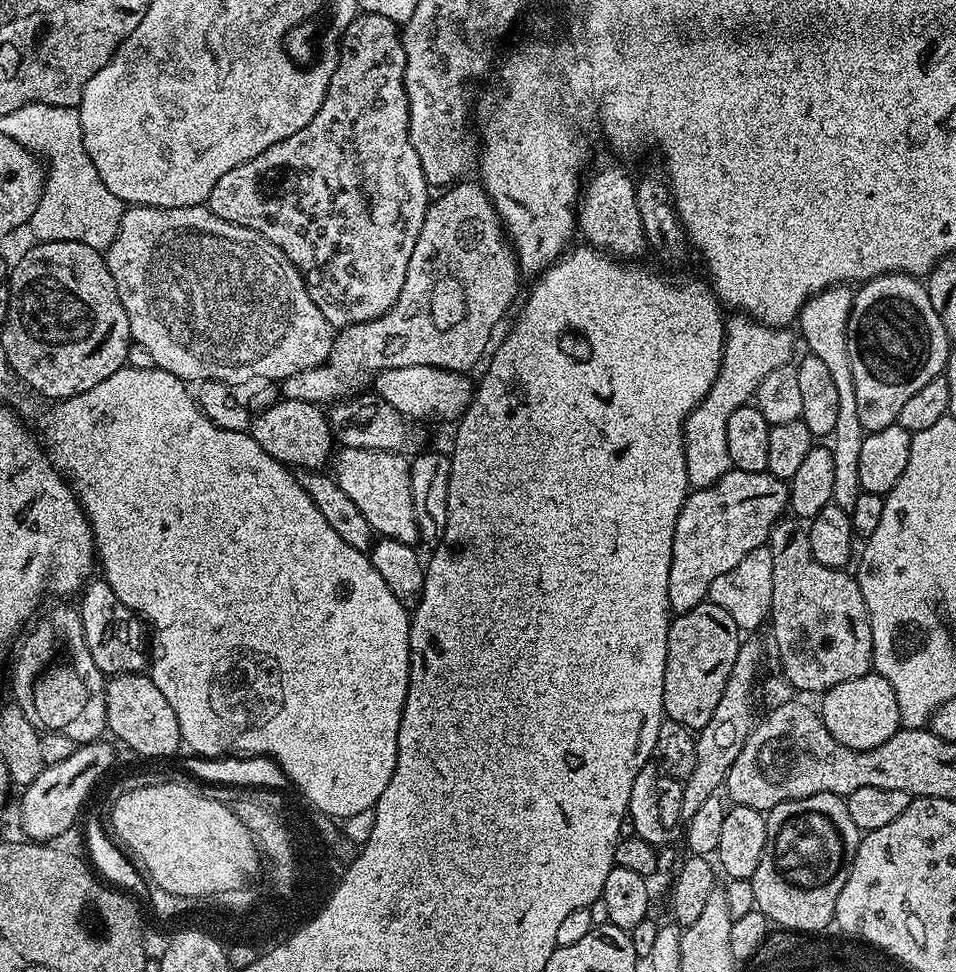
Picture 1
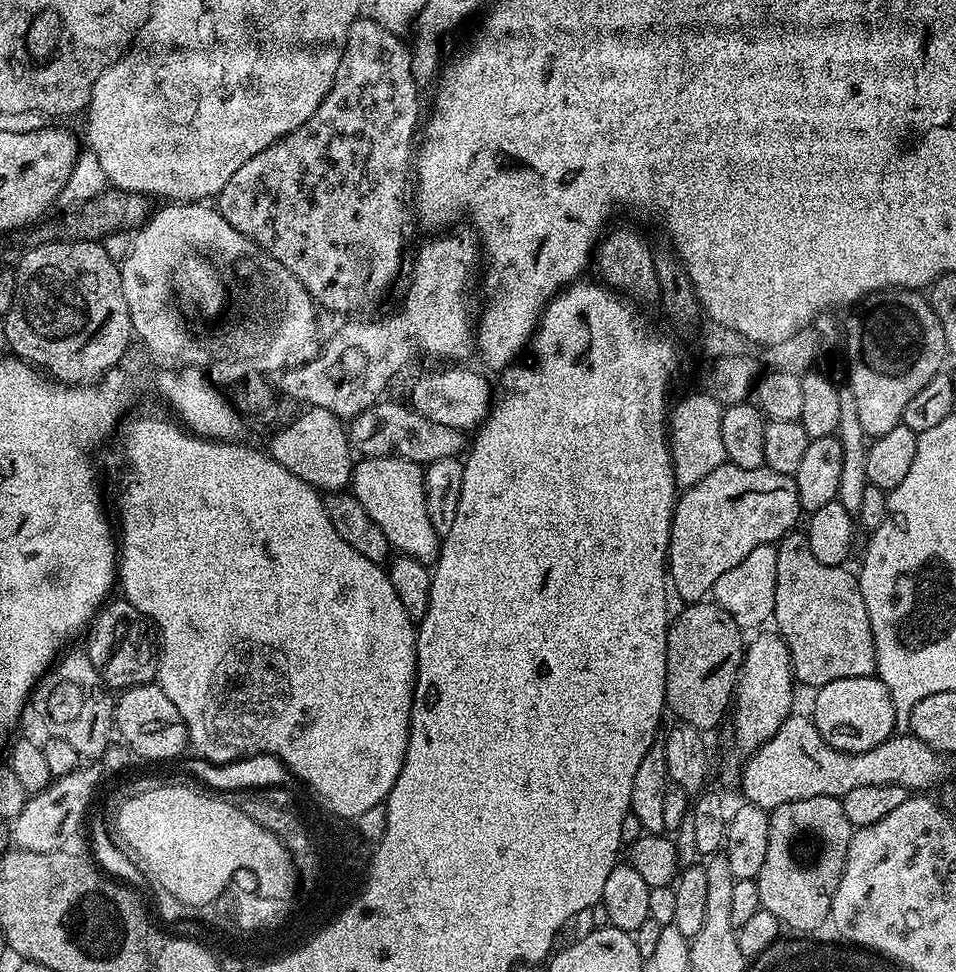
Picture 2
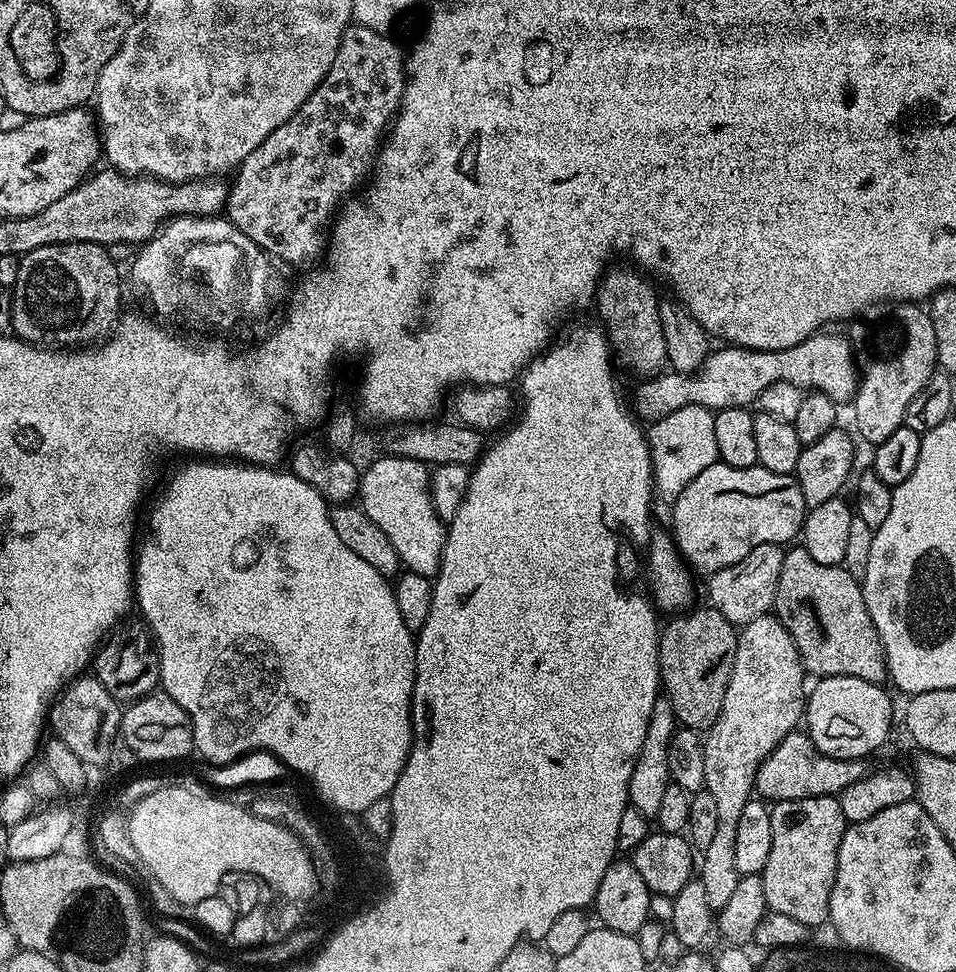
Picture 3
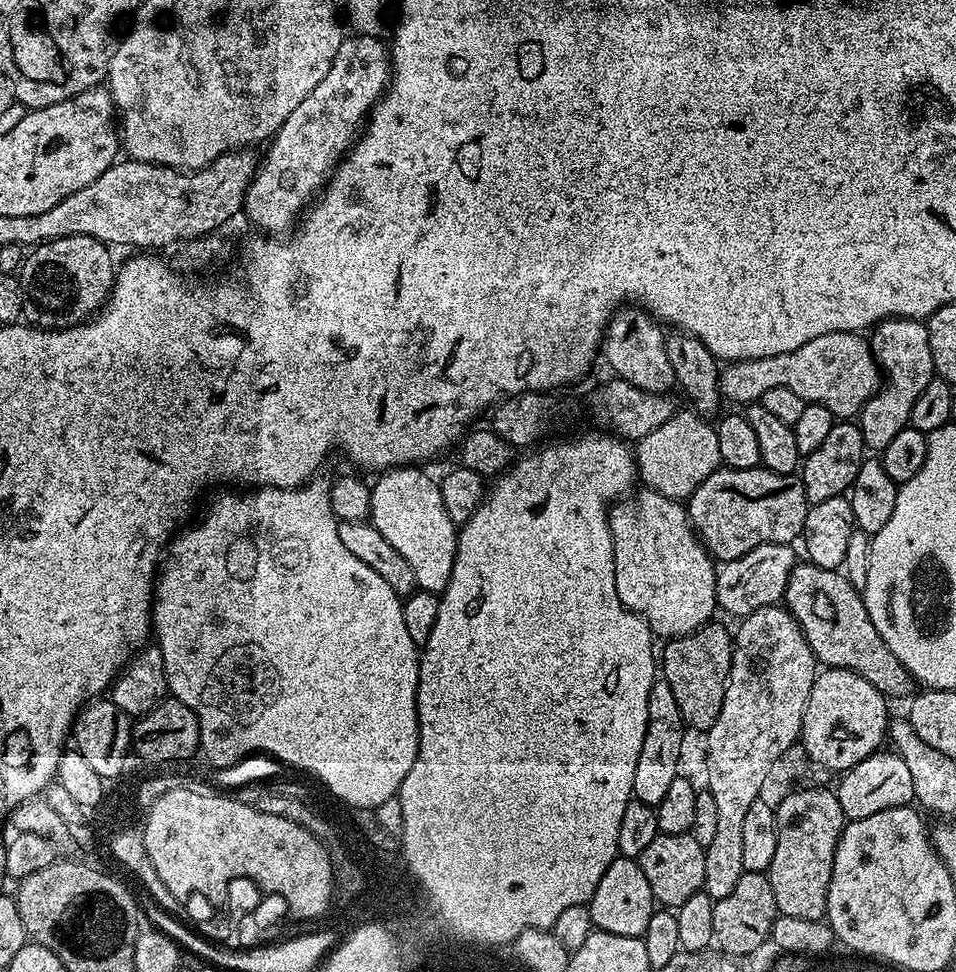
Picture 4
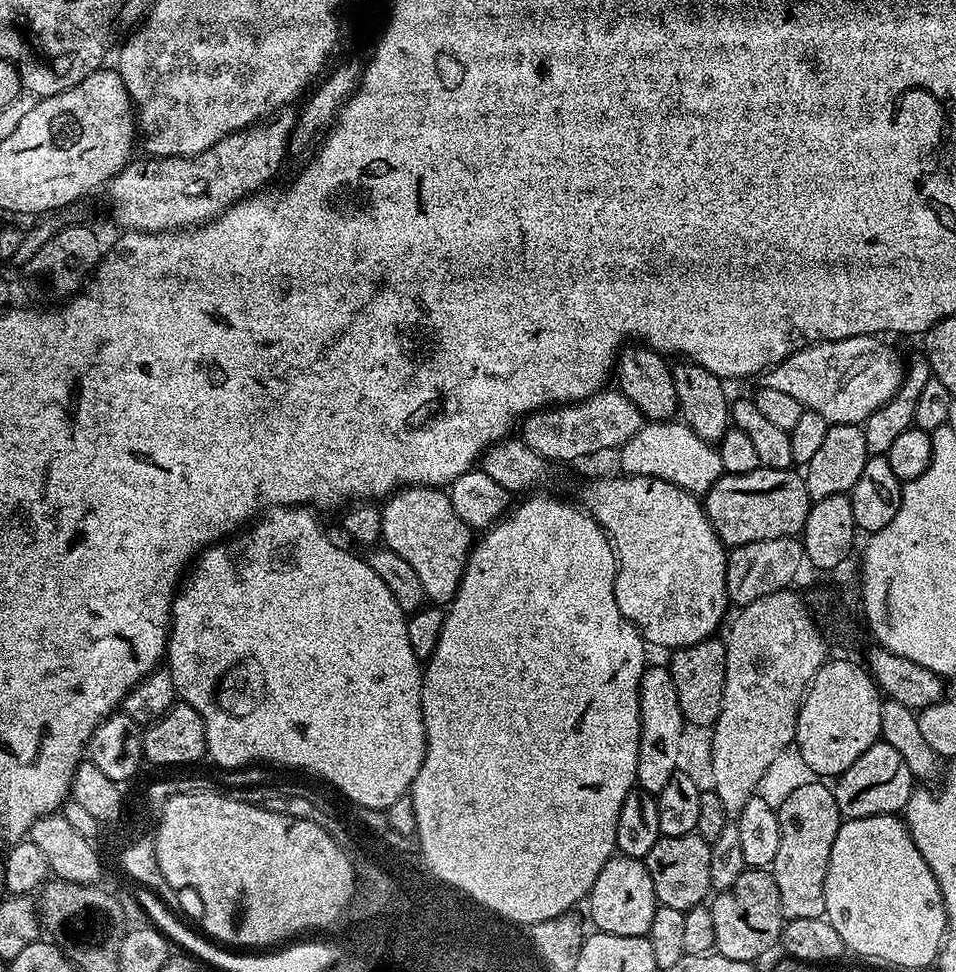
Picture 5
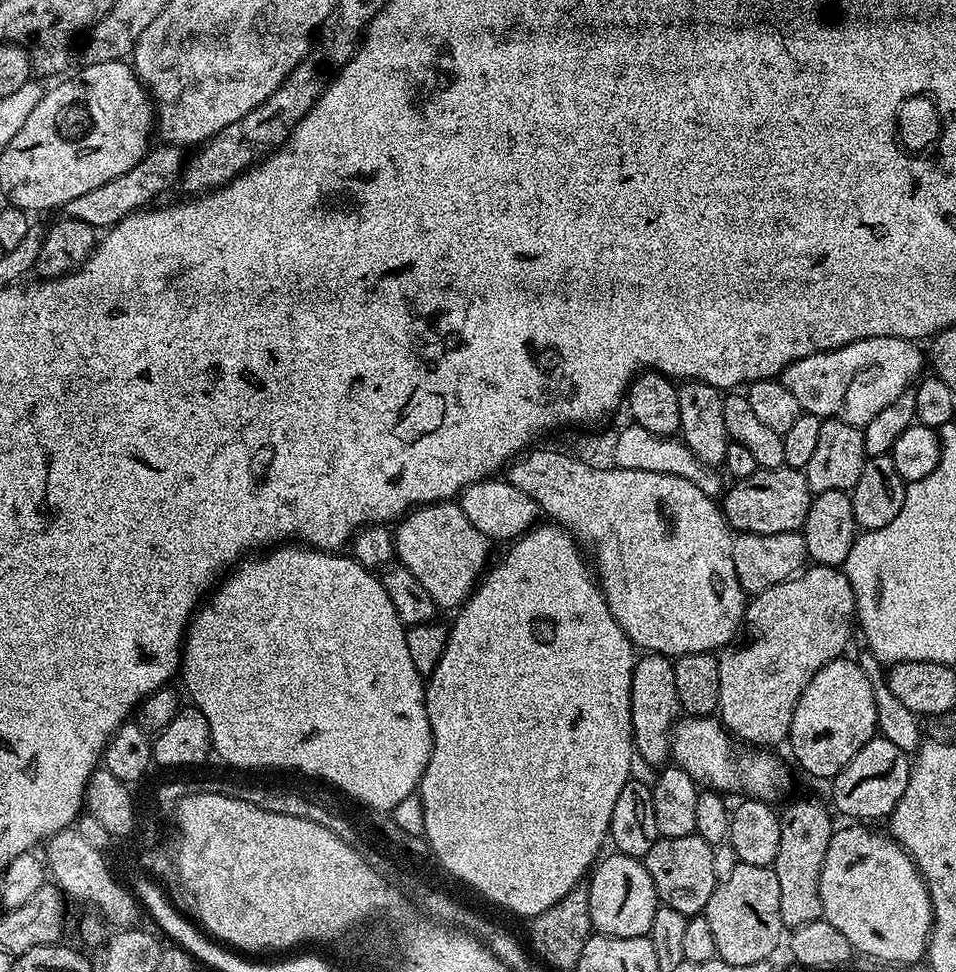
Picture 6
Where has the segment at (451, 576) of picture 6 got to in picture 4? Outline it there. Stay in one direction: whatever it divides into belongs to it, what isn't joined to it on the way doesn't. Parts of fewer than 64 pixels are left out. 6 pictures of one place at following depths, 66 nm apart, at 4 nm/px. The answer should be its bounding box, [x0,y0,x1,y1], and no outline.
[370,466,458,594]

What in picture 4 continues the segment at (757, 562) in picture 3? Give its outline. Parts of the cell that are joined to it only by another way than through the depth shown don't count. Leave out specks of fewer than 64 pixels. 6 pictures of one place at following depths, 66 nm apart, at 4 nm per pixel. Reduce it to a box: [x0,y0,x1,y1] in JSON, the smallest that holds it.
[716,544,798,618]

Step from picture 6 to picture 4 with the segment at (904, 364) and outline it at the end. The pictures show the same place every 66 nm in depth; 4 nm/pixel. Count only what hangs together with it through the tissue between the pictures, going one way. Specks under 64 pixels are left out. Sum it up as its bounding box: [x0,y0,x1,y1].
[720,332,882,418]

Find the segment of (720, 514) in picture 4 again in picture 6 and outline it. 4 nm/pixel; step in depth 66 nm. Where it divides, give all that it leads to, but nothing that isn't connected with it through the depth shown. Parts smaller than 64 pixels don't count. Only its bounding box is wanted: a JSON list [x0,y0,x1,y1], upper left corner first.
[722,468,812,534]

